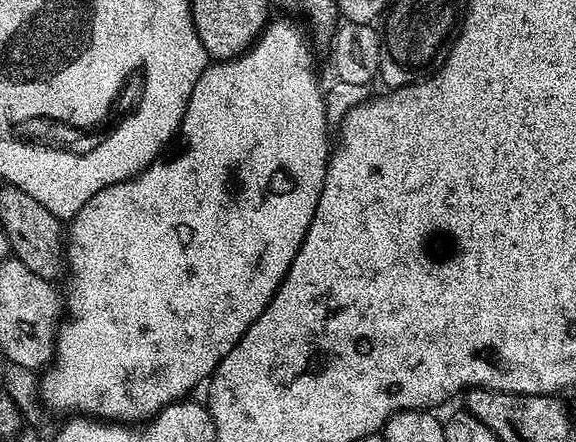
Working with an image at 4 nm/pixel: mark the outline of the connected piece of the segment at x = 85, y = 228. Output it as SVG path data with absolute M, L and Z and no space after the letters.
M271 19L249 52L232 60L211 63L204 74L200 74L190 101L186 103L186 113L182 115L182 145L170 161L159 158L131 180L113 184L92 194L92 198L88 198L74 219L69 221L68 243L64 248L64 264L68 276L70 272L66 292L64 288L64 312L68 318L58 325L58 334L54 338L54 359L40 376L40 400L47 409L55 408L58 412L70 412L66 414L77 414L82 418L97 418L131 426L152 419L170 404L185 401L189 397L186 395L201 380L202 383L209 381L216 366L220 366L234 343L246 333L252 322L256 322L256 318L260 318L276 294L316 214L326 177L326 165L332 151L331 145L326 145L328 123L324 88L323 85L318 85L318 76L314 73L314 56L306 45L307 33L302 33L293 24L295 21L290 20Z

